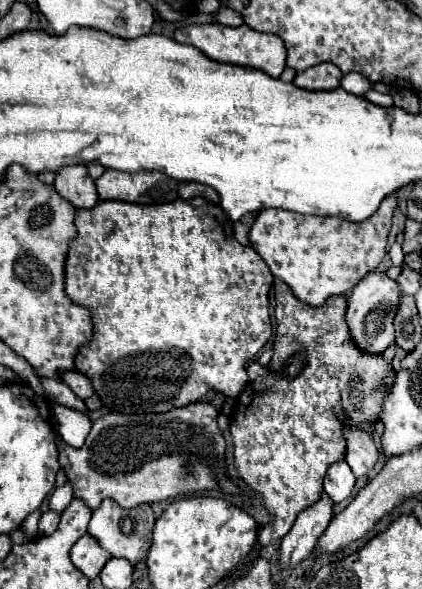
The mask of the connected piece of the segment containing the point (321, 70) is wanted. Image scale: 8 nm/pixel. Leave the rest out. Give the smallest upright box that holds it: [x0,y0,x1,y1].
[293,63,343,91]

